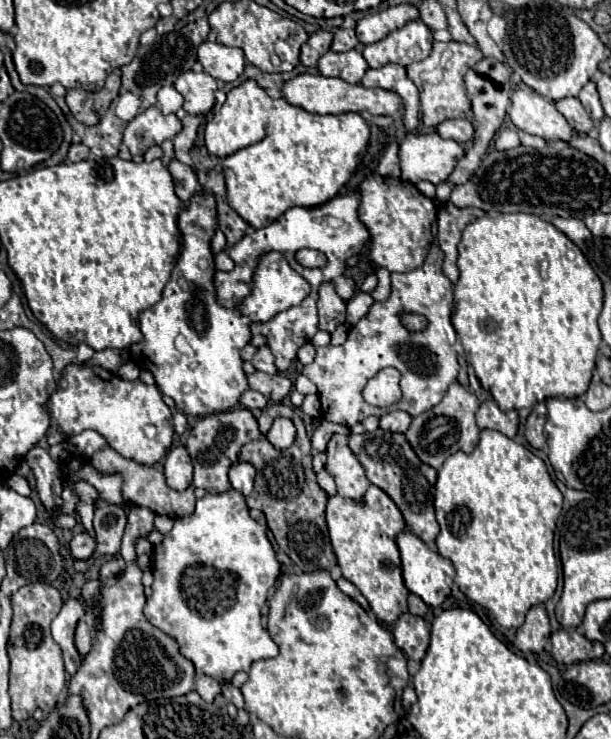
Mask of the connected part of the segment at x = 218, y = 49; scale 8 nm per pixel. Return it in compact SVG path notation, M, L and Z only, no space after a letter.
M205 41L197 49L203 69L221 81L235 81L245 69L245 55L237 47L227 47L215 41Z

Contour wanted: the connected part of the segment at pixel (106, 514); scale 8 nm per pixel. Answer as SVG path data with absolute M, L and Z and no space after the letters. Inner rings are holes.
M99 503L95 507L93 527L97 533L97 553L117 555L121 549L121 537L125 533L125 509L119 505Z

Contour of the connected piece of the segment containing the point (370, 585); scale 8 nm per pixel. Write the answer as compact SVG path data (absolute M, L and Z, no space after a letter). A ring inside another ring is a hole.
M371 485L363 495L363 505L347 497L333 495L327 501L327 527L343 577L361 591L377 619L393 625L407 613L409 595L401 579L401 559L397 547L397 535L405 533L407 525L397 505L375 485Z

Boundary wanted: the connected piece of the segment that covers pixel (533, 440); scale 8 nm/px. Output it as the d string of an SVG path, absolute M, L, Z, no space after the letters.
M537 403L525 421L525 437L529 445L535 449L545 447L545 431L543 431L545 419L547 419L547 407L545 403Z

